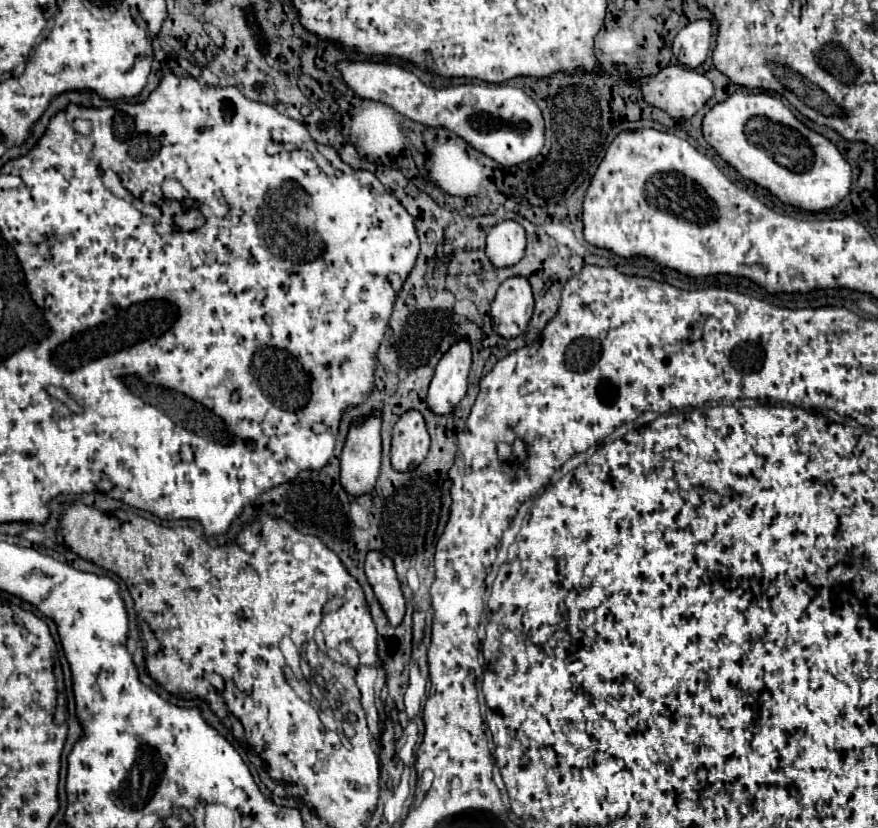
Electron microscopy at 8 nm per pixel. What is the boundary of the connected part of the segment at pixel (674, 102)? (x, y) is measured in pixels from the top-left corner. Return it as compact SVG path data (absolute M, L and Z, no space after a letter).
M668 66L656 76L642 78L642 94L650 106L666 110L674 118L692 118L706 104L706 100L712 98L714 86L706 76L694 70L680 68L680 66Z

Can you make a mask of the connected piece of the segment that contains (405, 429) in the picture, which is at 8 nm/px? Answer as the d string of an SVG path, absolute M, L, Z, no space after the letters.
M410 410L400 416L392 430L392 468L396 472L414 470L430 450L430 436L420 412Z

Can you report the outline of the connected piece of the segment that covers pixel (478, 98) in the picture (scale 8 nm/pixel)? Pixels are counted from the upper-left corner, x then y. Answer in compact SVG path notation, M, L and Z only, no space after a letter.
M340 60L336 62L336 68L340 70L344 82L362 98L384 102L398 110L402 116L420 122L424 126L442 126L452 132L456 132L460 138L464 138L474 150L486 154L488 158L496 160L502 166L516 166L522 162L528 162L536 158L544 146L544 118L538 108L538 104L526 96L516 86L502 86L502 84L462 84L462 86L450 86L450 88L430 88L426 86L418 76L414 76L410 70L398 66L398 64L382 64L382 62L360 62L360 60Z

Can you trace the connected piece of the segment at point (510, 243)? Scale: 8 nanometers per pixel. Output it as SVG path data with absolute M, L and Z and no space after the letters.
M504 220L496 224L486 238L486 254L488 260L496 268L514 266L524 256L526 248L526 232L514 220Z

